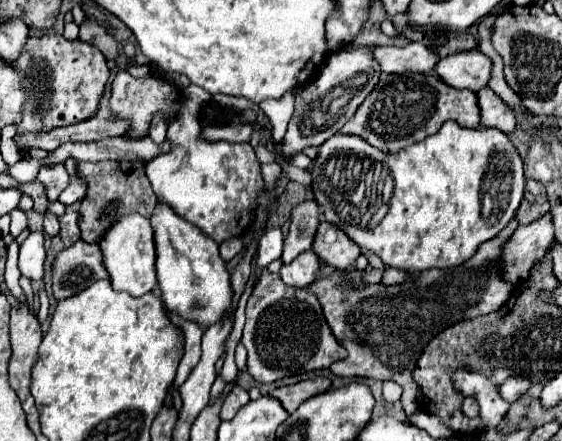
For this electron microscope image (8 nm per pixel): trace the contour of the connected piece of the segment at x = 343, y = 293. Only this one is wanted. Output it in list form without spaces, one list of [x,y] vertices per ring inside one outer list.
[[[512,219],[498,237],[482,243],[478,253],[466,263],[452,267],[450,271],[430,269],[420,273],[420,277],[414,281],[406,281],[406,285],[368,285],[354,289],[344,285],[338,273],[310,283],[308,291],[318,297],[334,337],[348,351],[348,357],[344,361],[336,361],[330,371],[338,377],[358,375],[398,383],[404,389],[402,407],[406,415],[412,415],[418,407],[418,387],[412,379],[412,371],[428,341],[444,331],[446,325],[498,311],[512,295],[512,285],[500,277],[498,259],[502,245],[508,241],[516,227],[518,221]]]

